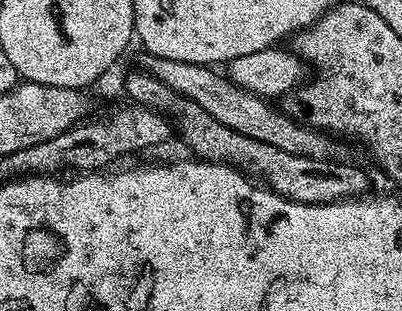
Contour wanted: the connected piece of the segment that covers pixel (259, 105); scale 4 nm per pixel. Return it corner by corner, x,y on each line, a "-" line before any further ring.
139,52
138,61
141,72
160,79
164,87
172,87
180,95
200,103
216,123
224,123
224,127
232,127
232,131
240,131
240,135
248,135
252,139
260,139
260,143
272,143
272,147
280,147
280,151
288,151
288,155
304,155
308,159
321,161
344,161
351,155
345,140
337,136
322,133
311,125
303,123
299,118
278,109
265,97
257,97
247,89
230,82
229,76
218,74
217,68
196,63
180,63
180,59
164,59
151,53

